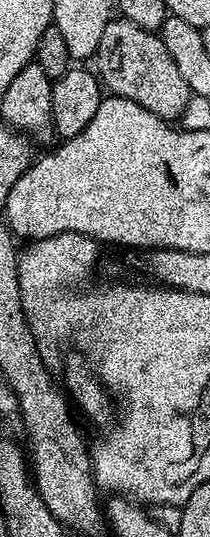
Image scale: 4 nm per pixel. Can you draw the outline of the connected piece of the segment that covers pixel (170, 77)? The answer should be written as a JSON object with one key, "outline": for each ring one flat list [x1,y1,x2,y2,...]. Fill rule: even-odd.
{"outline":[[123,17,113,18,106,25,106,33,102,33,102,45,96,50,95,63,101,84,107,90,109,87,113,96,134,101,165,121,181,118,190,92,157,32,142,29]]}

